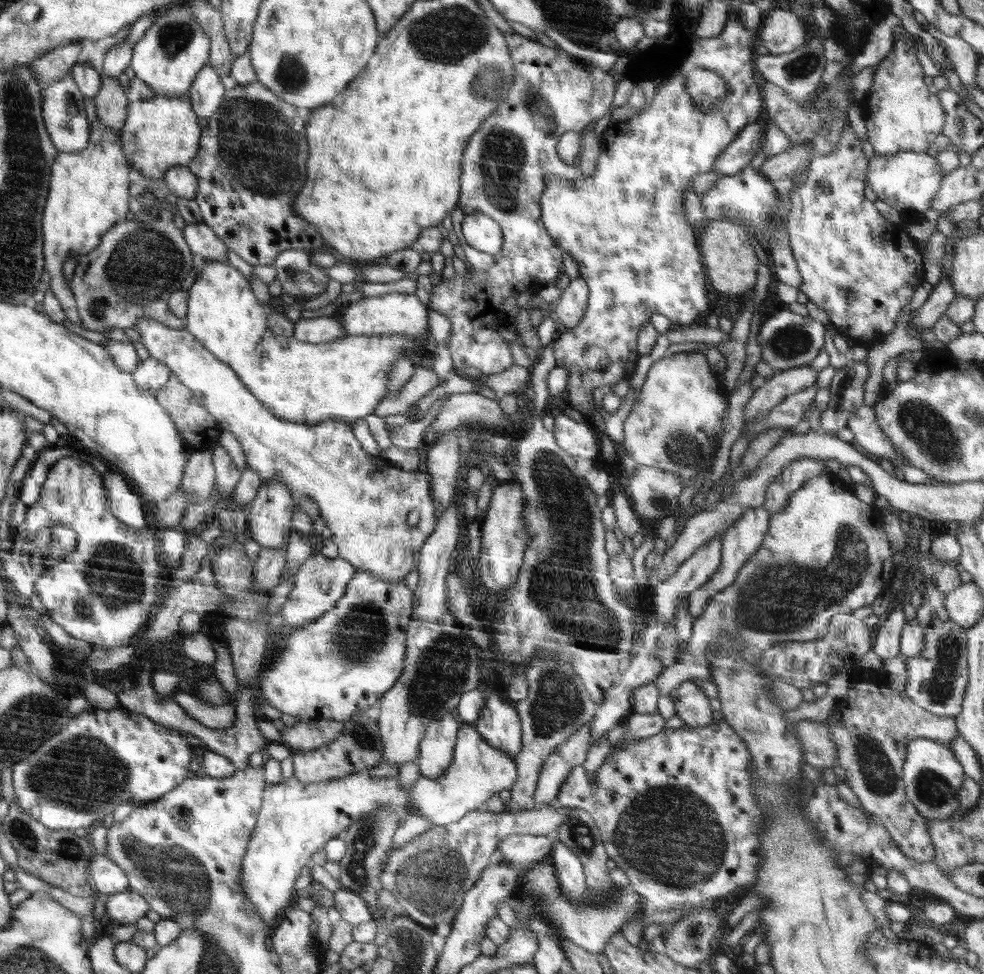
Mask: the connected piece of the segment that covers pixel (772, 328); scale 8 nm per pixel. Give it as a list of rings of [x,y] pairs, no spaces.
[[[790,309],[779,311],[757,327],[756,332],[762,345],[762,360],[766,361],[776,373],[807,365],[816,358],[824,346],[825,326],[811,317],[796,315],[796,312]]]

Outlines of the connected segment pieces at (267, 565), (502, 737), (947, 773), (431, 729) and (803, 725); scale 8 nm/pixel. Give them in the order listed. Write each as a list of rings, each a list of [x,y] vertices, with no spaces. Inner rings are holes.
[[[284,547],[262,549],[254,562],[253,583],[267,595],[281,581],[281,574],[285,570],[286,551]]]
[[[494,692],[486,698],[474,728],[486,744],[500,752],[515,757],[522,750],[520,716],[515,708]]]
[[[916,738],[907,745],[902,780],[908,801],[918,813],[929,820],[948,820],[959,810],[960,789],[965,777],[964,769],[952,749],[928,738]]]
[[[448,714],[427,726],[418,756],[421,776],[437,780],[447,771],[452,764],[457,735],[462,726],[456,714]]]
[[[805,720],[796,726],[796,734],[805,754],[806,763],[820,769],[837,766],[836,744],[826,726]]]

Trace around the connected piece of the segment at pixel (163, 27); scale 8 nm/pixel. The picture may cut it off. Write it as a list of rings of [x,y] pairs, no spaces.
[[[189,7],[168,9],[166,14],[158,15],[143,33],[144,36],[135,44],[131,56],[130,68],[134,70],[135,77],[145,82],[156,95],[165,97],[186,95],[190,88],[194,86],[199,70],[210,64],[211,56],[211,39],[198,24],[194,13]]]

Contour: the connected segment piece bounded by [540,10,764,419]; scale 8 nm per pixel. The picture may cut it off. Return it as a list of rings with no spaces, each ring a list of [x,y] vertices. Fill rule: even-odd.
[[[737,10],[727,19],[725,27],[718,36],[712,38],[689,37],[680,50],[681,55],[678,57],[679,66],[677,70],[657,86],[652,104],[646,110],[638,111],[638,114],[627,118],[626,121],[612,121],[606,130],[606,135],[601,136],[602,149],[596,159],[594,174],[579,181],[568,179],[559,174],[546,174],[546,188],[544,188],[540,200],[541,222],[546,228],[548,237],[554,240],[554,243],[560,247],[560,251],[562,253],[570,253],[570,256],[576,261],[580,269],[579,277],[586,282],[589,288],[587,309],[584,311],[581,322],[578,322],[576,328],[570,328],[570,330],[558,333],[558,338],[555,339],[556,342],[554,343],[555,366],[563,368],[568,372],[568,382],[565,386],[565,389],[568,390],[567,402],[587,419],[597,409],[592,395],[593,389],[614,390],[615,384],[618,384],[620,380],[632,377],[640,357],[637,353],[637,337],[642,325],[648,323],[654,314],[662,314],[668,317],[674,325],[691,325],[698,318],[698,315],[708,308],[708,300],[706,300],[708,278],[703,271],[704,266],[698,246],[696,246],[694,232],[690,228],[690,224],[686,222],[686,218],[684,218],[682,199],[684,199],[686,191],[690,191],[690,185],[692,185],[692,179],[695,178],[695,175],[711,172],[716,159],[727,149],[727,146],[737,137],[742,128],[745,125],[758,122],[764,116],[759,75],[758,70],[754,66],[756,57],[754,46],[758,43],[758,38],[758,31],[747,29]],[[597,347],[603,348],[604,352],[606,352],[605,358],[610,360],[608,367],[602,368],[600,365],[588,361],[586,354],[591,349]]]

